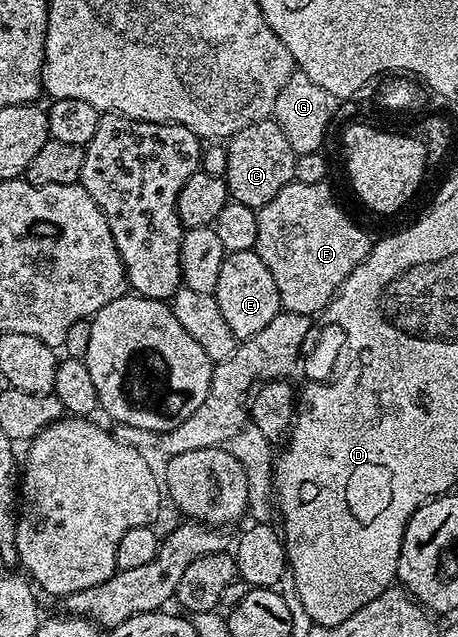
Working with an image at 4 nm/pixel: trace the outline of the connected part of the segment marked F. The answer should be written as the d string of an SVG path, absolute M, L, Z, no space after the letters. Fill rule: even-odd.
M290 181L285 187L281 187L281 191L277 191L277 195L273 195L273 199L269 199L269 203L265 203L265 207L261 207L257 211L257 243L254 250L257 255L261 255L261 263L265 263L265 267L269 267L269 272L273 275L273 283L277 283L277 295L279 296L280 306L289 312L295 312L297 315L314 318L315 313L322 314L327 306L331 304L331 300L338 294L339 288L345 283L345 279L349 279L349 275L358 265L367 257L367 252L372 247L372 238L367 238L367 233L335 202L335 193L330 189L327 181L321 183L301 183L300 181Z

